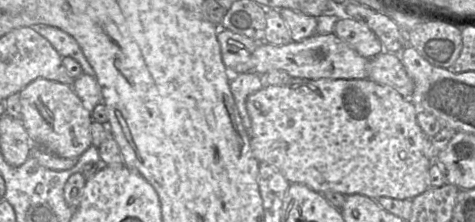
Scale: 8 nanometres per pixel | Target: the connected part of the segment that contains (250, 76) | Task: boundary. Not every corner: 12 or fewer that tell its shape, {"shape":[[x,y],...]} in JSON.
{"shape":[[255,72],[231,74],[230,89],[247,131],[246,100],[265,85]]}

